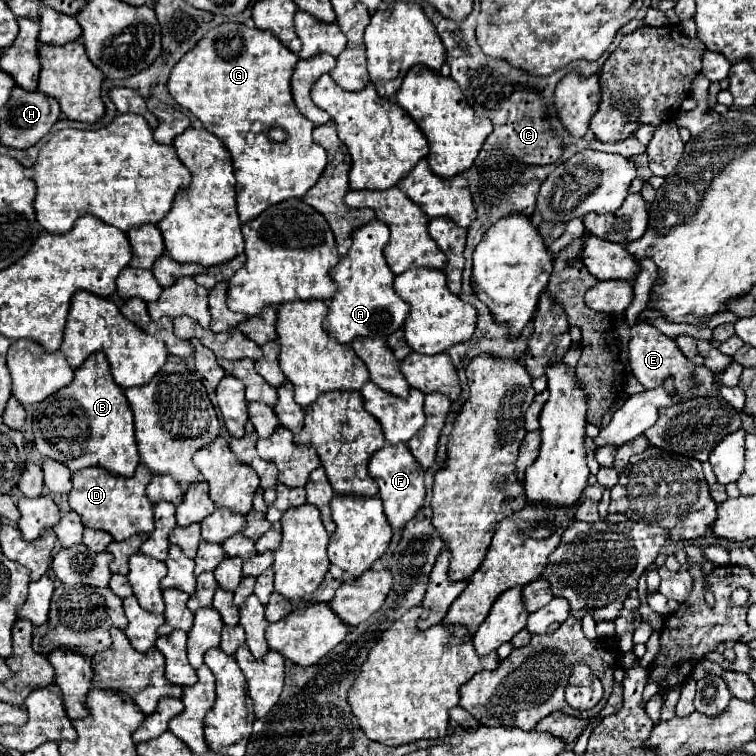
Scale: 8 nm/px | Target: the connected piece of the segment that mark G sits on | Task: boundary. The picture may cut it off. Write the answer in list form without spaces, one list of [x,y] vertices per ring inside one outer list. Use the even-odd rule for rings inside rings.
[[[223,23],[211,29],[179,63],[171,69],[169,91],[171,97],[185,109],[189,109],[207,131],[219,137],[231,153],[233,169],[237,177],[237,209],[239,219],[251,221],[267,207],[285,199],[303,197],[321,177],[327,155],[321,145],[311,137],[313,123],[305,119],[293,103],[289,79],[299,57],[291,53],[271,31],[251,29],[241,23]],[[253,123],[261,123],[261,131],[251,131]]]

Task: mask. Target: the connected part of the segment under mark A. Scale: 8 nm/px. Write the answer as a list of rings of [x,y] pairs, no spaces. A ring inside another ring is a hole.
[[[371,221],[355,235],[351,235],[351,251],[331,269],[331,277],[337,283],[337,291],[329,303],[325,317],[325,329],[339,343],[351,343],[355,337],[389,337],[401,329],[409,313],[409,305],[393,289],[393,271],[385,263],[383,247],[389,241],[389,227],[381,221]]]

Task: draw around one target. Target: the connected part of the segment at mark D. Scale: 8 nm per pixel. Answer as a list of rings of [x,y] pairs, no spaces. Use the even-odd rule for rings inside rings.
[[[139,465],[131,479],[123,479],[121,475],[107,475],[107,471],[99,471],[99,467],[89,467],[87,471],[79,471],[79,475],[71,475],[73,489],[69,493],[69,507],[79,513],[85,527],[103,529],[115,541],[127,539],[139,533],[151,533],[153,529],[153,503],[147,501],[145,489],[151,481],[151,471]]]

